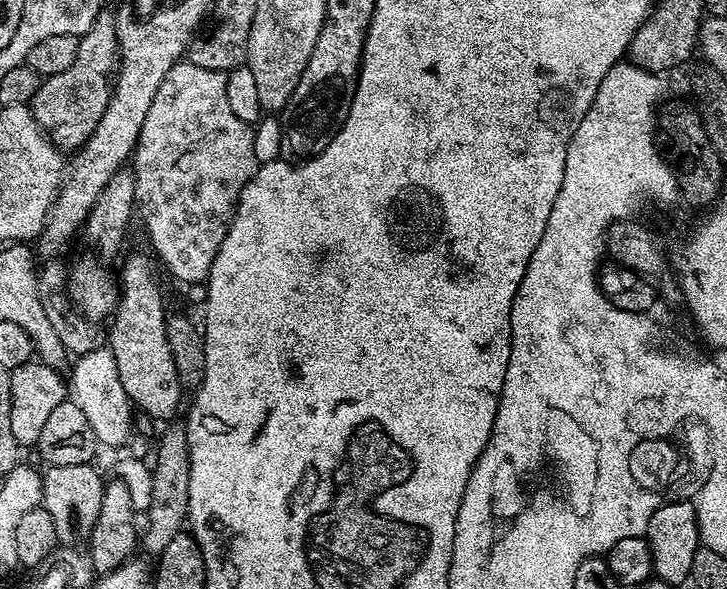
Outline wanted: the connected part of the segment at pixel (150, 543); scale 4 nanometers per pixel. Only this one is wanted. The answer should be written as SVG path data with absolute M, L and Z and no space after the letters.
M183 427L168 428L160 436L160 445L156 448L156 464L151 465L152 470L152 493L150 494L150 504L146 509L148 515L148 525L142 528L142 548L158 558L162 550L166 550L166 545L170 538L174 538L185 527L188 518L188 499L190 498L190 462L188 461L188 434Z

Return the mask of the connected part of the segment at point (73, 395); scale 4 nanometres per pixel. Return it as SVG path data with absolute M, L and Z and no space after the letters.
M101 346L88 352L72 368L70 376L70 399L72 403L86 414L86 422L90 422L90 430L94 430L97 441L108 448L120 448L128 440L132 432L132 412L134 405L129 400L122 386L122 378L118 378L118 366L114 362L111 348Z

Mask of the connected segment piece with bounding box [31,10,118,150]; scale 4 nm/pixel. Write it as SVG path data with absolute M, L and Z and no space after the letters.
M102 10L91 30L79 37L74 62L66 70L45 77L32 99L32 115L56 147L69 150L83 147L110 102L112 73L118 60L118 20L108 11Z

